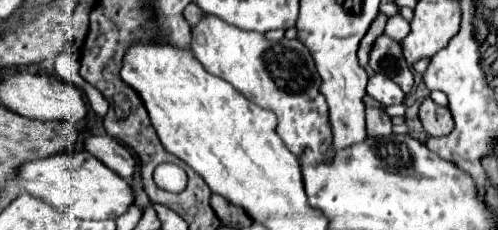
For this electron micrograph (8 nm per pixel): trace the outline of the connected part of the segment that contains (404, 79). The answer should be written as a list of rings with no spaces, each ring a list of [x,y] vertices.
[[[386,34],[376,38],[376,42],[372,44],[372,50],[370,50],[368,66],[374,72],[380,72],[380,74],[388,76],[390,80],[394,80],[406,94],[410,92],[410,88],[414,84],[414,76],[404,60],[404,56],[400,52],[400,44],[396,40],[388,38]]]

